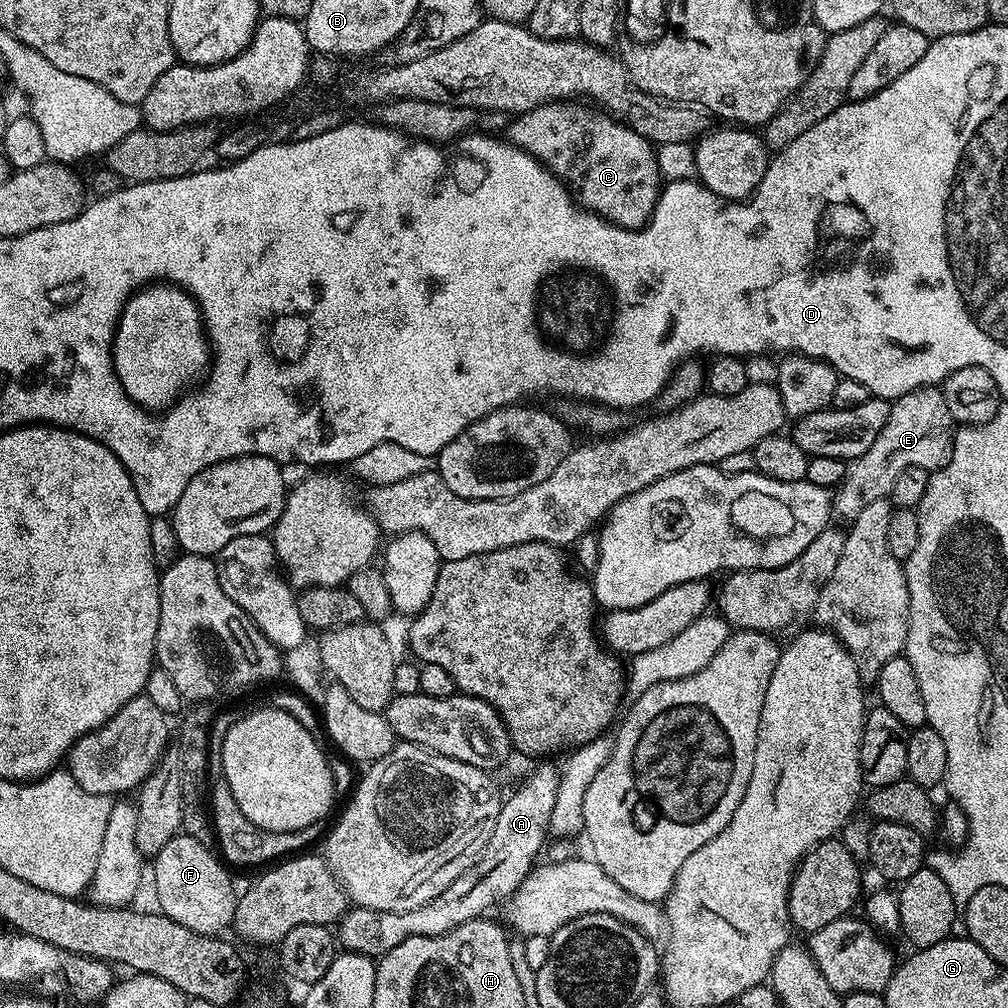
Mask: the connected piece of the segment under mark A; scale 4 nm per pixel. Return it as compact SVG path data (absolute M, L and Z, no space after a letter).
M544 764L541 768L536 768L524 781L520 784L520 789L513 794L512 797L505 799L501 803L498 810L498 822L494 822L494 834L490 834L490 842L486 842L486 846L482 850L482 854L468 867L466 870L462 870L462 874L458 874L458 878L454 878L454 882L450 886L446 886L446 890L442 890L442 894L438 894L438 898L430 898L430 902L422 902L422 906L418 906L414 910L406 910L405 912L379 912L378 910L370 910L369 908L358 908L355 906L349 907L348 911L340 917L338 921L338 944L341 949L349 952L357 952L363 956L370 956L373 958L379 958L384 956L390 950L394 950L394 946L398 946L402 942L406 942L406 938L411 936L441 936L446 934L450 930L454 930L454 926L462 926L462 922L470 922L471 920L481 919L485 914L491 910L495 904L503 905L515 892L518 890L518 886L522 886L522 882L528 875L531 874L534 865L537 863L536 855L540 852L540 847L544 844L544 839L549 839L550 836L550 814L554 814L554 798L557 797L558 782L560 781L560 773L557 765Z

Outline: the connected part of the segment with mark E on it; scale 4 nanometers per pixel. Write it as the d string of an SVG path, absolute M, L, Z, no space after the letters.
M939 387L919 388L905 396L898 396L891 401L891 406L890 414L886 418L886 426L882 426L882 434L878 434L878 438L874 438L874 446L870 446L870 450L866 450L866 454L850 461L844 469L844 481L835 489L834 512L837 517L841 516L844 522L850 522L858 514L862 514L862 510L866 510L866 506L870 506L870 502L878 502L891 497L894 478L898 474L902 474L902 470L906 470L910 466L935 470L947 464L948 459L952 456L954 421L946 406L943 391Z

